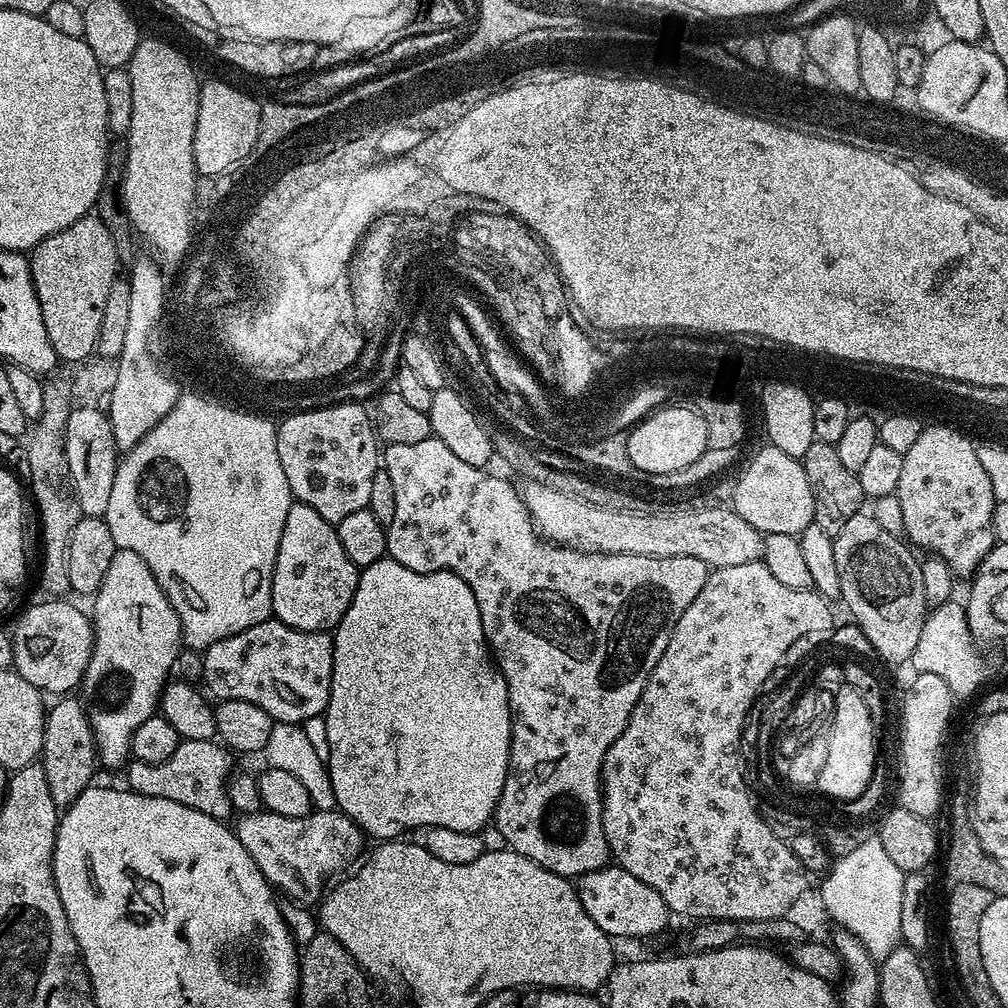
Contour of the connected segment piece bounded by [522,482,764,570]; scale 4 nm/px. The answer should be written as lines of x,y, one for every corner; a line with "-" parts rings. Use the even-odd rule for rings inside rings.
525,483
522,488
528,513
543,539
565,548
579,548
585,552
609,552
610,554
638,554
639,556
689,556
702,558
709,569
726,566
742,566
742,562
754,562
764,555
764,536
746,518
742,518
731,506
724,508
688,508
685,512
648,512
639,516
627,507
603,508
577,499
567,490
559,492
544,484

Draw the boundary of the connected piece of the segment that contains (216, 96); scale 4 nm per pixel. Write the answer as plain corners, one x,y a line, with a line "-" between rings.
204,80
198,98
198,122
194,130
194,162
201,177
229,172
245,163
258,140
261,101
247,96
224,80

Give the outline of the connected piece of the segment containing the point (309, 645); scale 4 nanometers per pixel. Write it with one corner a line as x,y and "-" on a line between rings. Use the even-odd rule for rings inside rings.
269,618
214,642
203,649
202,659
203,687
212,691
217,701
254,702
282,724
303,725
304,720
317,719
330,698
334,642
328,632
303,632

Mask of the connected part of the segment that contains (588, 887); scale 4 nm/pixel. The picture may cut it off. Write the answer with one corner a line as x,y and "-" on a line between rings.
605,866
587,872
575,881
576,893
580,895
582,906
586,906
586,914
598,922
598,926
608,936
656,936
668,924
670,913
666,902
662,902
662,894
654,890
654,886
646,886
642,878
634,878
625,868

